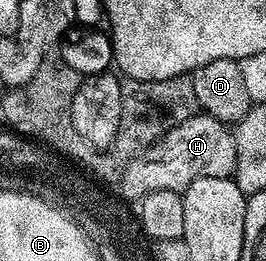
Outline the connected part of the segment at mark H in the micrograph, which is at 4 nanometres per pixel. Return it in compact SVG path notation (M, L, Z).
M204 113L191 116L183 125L171 129L154 147L149 148L137 170L127 173L124 198L140 201L155 189L171 189L184 193L191 181L203 177L230 178L237 169L237 137L230 124Z

